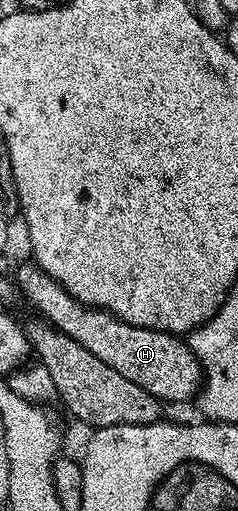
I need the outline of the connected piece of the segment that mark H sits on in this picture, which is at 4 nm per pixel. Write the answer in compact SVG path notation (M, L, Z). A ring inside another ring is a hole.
M27 260L19 268L16 281L21 297L25 301L27 298L51 326L84 344L84 348L88 348L96 360L104 360L108 368L116 368L120 376L132 380L132 384L140 384L144 392L152 392L159 402L186 402L197 395L202 385L202 365L181 337L165 334L162 330L133 326L106 310L77 302L59 282L52 280L52 276L48 276L48 272L41 270L33 261Z

